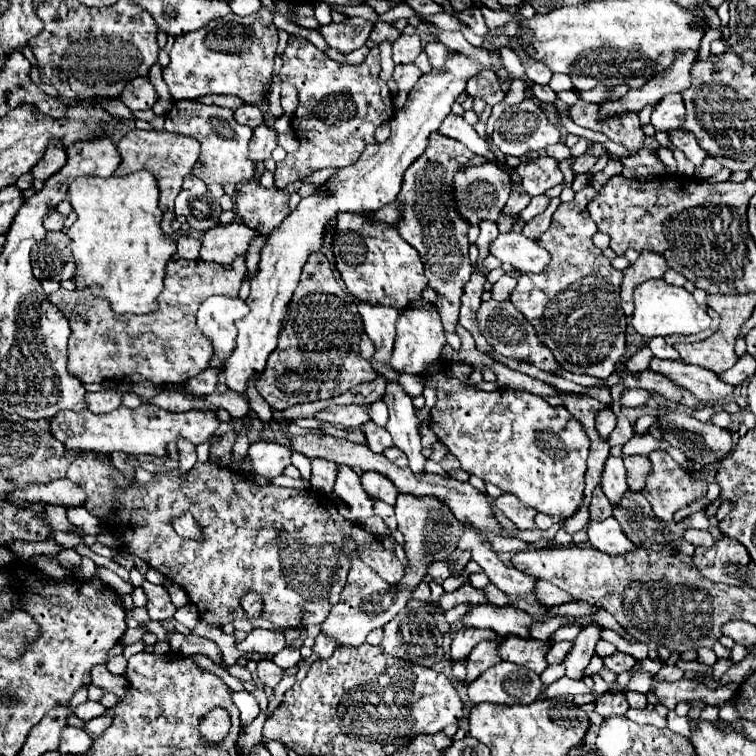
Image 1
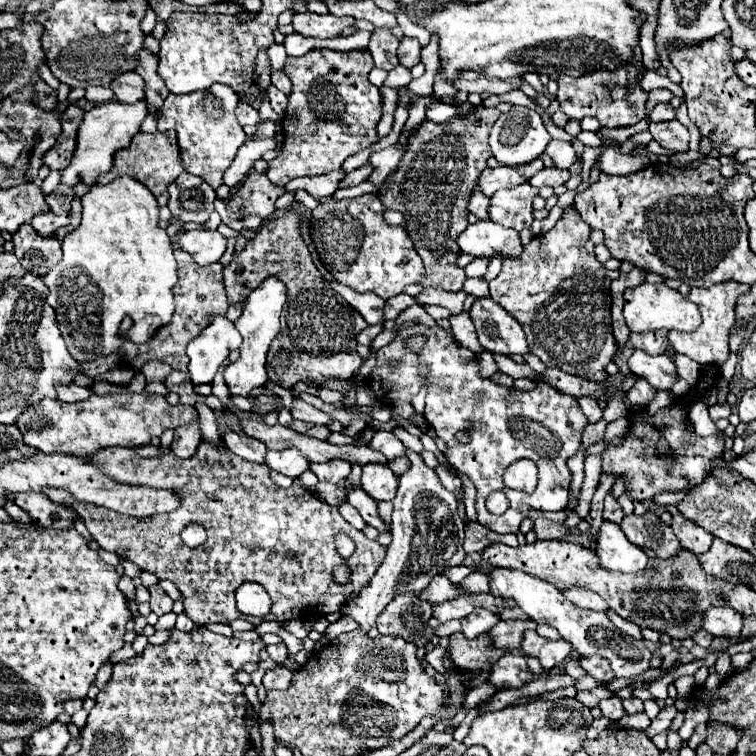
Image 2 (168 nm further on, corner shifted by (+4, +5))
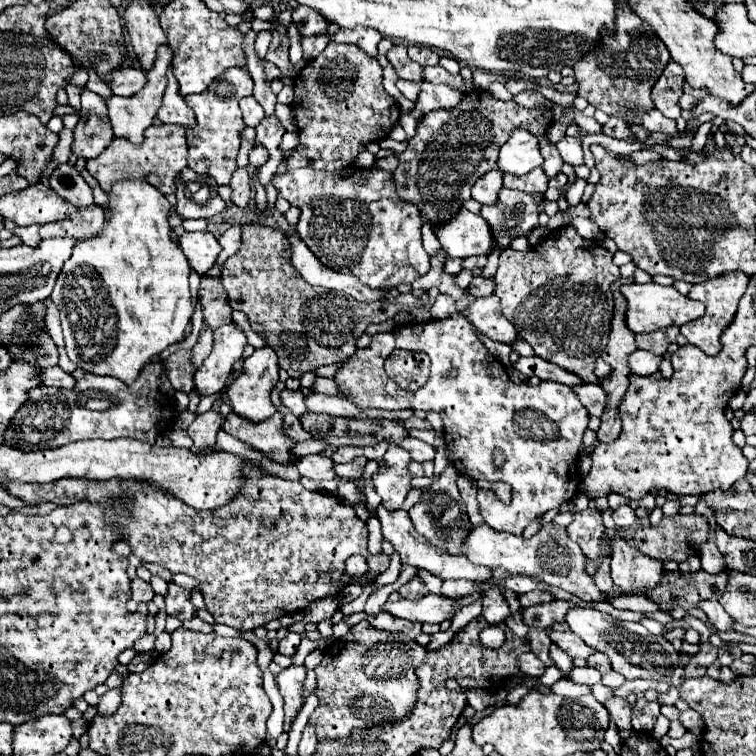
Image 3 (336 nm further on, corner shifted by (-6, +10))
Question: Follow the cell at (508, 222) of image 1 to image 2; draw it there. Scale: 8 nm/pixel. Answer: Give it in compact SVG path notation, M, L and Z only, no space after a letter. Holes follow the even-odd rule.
M529 182L515 186L511 190L497 190L489 204L489 218L495 224L509 226L517 232L531 228L533 222L533 198L539 194L539 188Z

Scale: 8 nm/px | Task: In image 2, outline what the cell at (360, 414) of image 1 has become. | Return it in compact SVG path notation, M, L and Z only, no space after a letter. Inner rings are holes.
M295 400L293 402L293 418L295 420L303 420L303 422L311 422L311 424L329 424L335 418L311 404L305 404L303 400Z

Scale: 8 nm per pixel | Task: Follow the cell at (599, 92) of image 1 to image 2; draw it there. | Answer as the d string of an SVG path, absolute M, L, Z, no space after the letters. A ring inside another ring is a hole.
M643 72L639 78L637 78L637 84L641 90L649 92L649 90L655 90L655 88L667 88L671 90L677 98L683 98L683 90L679 88L679 84L673 84L667 76L659 76L657 72Z

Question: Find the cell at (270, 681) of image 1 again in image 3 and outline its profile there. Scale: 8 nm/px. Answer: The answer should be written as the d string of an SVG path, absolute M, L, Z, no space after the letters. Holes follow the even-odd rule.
M291 665L277 675L277 687L285 699L285 733L291 731L291 725L303 707L305 677L307 677L305 665Z

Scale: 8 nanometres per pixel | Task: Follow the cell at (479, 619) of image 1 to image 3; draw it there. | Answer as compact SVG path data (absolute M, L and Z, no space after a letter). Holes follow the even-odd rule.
M425 595L423 599L409 601L409 599L399 599L399 601L387 601L381 611L397 617L397 619L407 619L407 621L417 621L417 623L443 623L445 619L453 617L453 599L445 599L441 595Z

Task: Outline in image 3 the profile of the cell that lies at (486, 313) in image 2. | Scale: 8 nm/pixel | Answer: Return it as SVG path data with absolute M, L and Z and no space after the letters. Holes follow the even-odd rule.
M489 295L473 301L465 311L463 317L485 337L491 341L501 341L501 343L513 343L517 339L515 327L503 317L499 297Z

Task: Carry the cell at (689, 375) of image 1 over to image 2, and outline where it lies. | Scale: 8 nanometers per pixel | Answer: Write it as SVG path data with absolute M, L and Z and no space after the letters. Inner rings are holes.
M635 350L633 356L629 358L629 368L633 374L647 378L649 384L655 386L657 390L667 390L667 392L671 392L673 384L677 384L681 378L669 354L651 356L643 350Z

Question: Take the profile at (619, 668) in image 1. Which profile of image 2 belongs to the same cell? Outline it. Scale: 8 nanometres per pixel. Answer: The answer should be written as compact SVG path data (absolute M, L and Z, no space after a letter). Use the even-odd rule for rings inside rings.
M591 656L591 658L585 658L581 662L581 666L591 674L595 676L597 680L611 680L613 678L613 670L609 666L609 660L601 658L601 656Z

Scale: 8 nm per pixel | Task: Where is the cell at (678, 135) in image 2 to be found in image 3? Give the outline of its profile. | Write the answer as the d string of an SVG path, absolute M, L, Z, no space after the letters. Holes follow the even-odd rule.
M651 109L647 111L645 115L641 115L639 119L635 117L633 121L627 121L627 125L641 125L645 127L647 131L659 131L659 133L665 133L665 135L677 135L677 127L675 127L675 121L673 119L667 119L665 115L661 115L657 109Z

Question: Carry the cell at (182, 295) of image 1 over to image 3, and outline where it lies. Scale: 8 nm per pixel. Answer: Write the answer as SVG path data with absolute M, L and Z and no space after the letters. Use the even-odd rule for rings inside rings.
M201 277L199 301L205 313L205 325L217 329L223 323L231 323L231 307L219 277Z

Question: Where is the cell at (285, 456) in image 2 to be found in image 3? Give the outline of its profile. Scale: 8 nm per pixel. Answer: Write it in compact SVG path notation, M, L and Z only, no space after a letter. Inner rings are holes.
M307 455L297 459L297 469L303 477L315 479L315 481L325 481L325 479L335 479L333 471L333 459L323 457L323 455Z

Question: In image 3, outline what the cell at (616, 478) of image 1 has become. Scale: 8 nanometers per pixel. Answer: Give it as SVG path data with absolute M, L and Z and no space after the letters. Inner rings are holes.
M621 505L619 509L613 511L613 521L617 523L617 527L633 527L633 525L637 525L635 509L631 509L629 505Z

